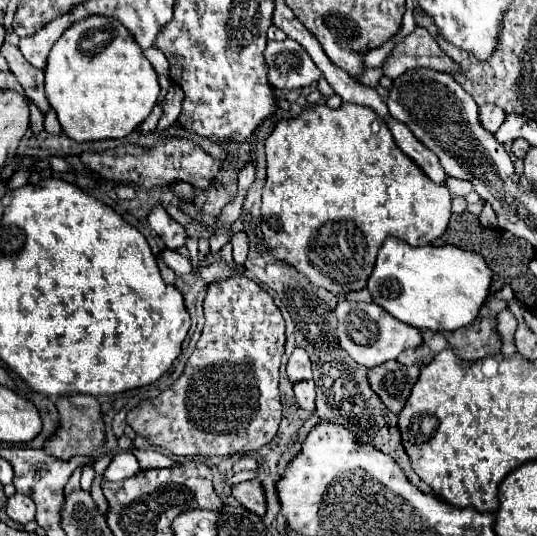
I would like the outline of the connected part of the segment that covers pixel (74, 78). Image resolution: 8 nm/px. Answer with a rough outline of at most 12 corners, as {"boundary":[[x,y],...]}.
{"boundary":[[89,16],[49,52],[45,94],[75,142],[125,138],[157,72],[123,26]]}

